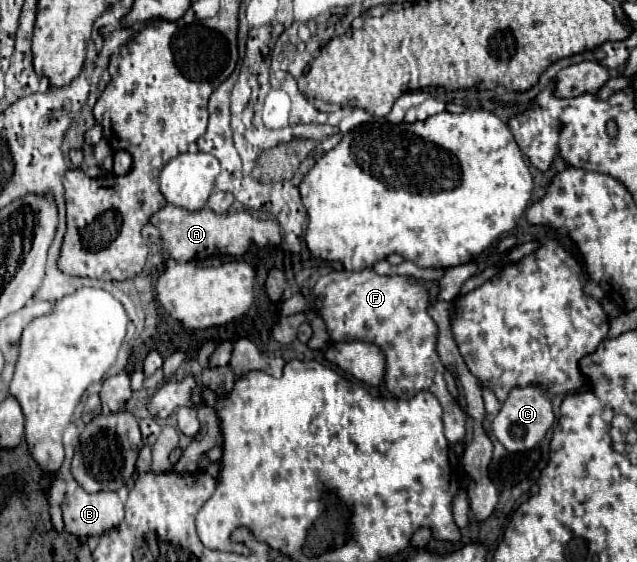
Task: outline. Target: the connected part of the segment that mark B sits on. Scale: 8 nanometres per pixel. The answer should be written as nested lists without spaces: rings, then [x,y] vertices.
[[[77,487],[73,493],[65,493],[61,511],[65,529],[77,537],[101,535],[123,521],[123,503],[115,491],[87,493]]]

